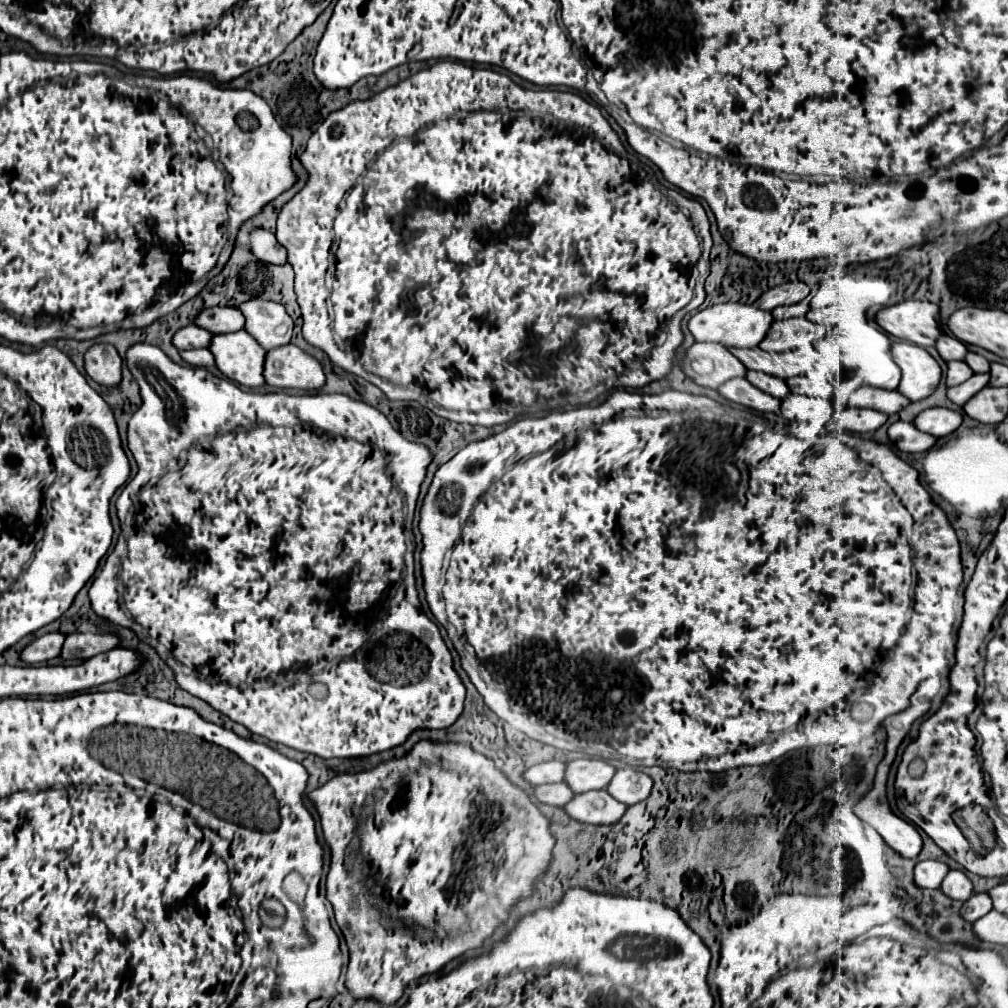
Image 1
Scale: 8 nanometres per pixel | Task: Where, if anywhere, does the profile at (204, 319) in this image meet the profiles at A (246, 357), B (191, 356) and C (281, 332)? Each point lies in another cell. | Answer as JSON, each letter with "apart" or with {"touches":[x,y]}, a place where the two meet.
{"A":{"touches":[229,332]},"B":"apart","C":{"touches":[243,315]}}

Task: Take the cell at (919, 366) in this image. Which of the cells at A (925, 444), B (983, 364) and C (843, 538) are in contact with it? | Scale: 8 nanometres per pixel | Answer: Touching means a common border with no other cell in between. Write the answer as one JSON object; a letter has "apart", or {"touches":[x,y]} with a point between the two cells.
{"A":"apart","B":"apart","C":{"touches":[890,346]}}

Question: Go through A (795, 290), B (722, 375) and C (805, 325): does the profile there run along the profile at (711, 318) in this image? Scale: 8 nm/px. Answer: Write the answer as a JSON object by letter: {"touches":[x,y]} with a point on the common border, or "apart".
{"A":{"touches":[762,307]},"B":{"touches":[713,342]},"C":{"touches":[765,334]}}

